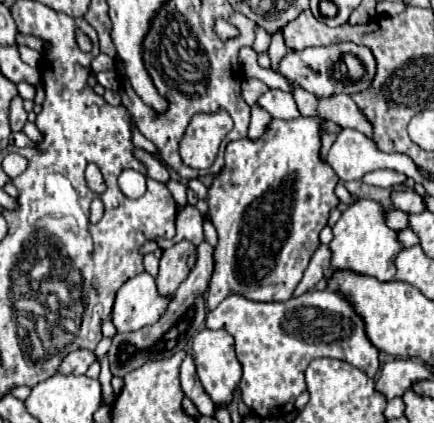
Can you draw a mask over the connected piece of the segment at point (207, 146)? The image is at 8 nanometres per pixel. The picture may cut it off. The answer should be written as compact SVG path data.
M226 111L216 115L196 115L180 141L180 155L194 169L210 169L216 161L220 143L232 131L232 119Z

